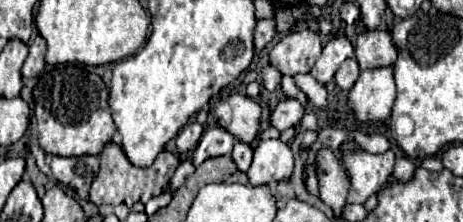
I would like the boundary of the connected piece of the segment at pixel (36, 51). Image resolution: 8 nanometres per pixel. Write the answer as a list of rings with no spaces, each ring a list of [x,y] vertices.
[[[37,36],[29,44],[29,56],[27,56],[27,60],[23,64],[23,70],[21,70],[21,74],[25,78],[31,78],[31,76],[37,76],[37,74],[43,72],[43,68],[45,68],[45,50],[47,50],[47,46],[45,46],[45,40],[41,36]]]

